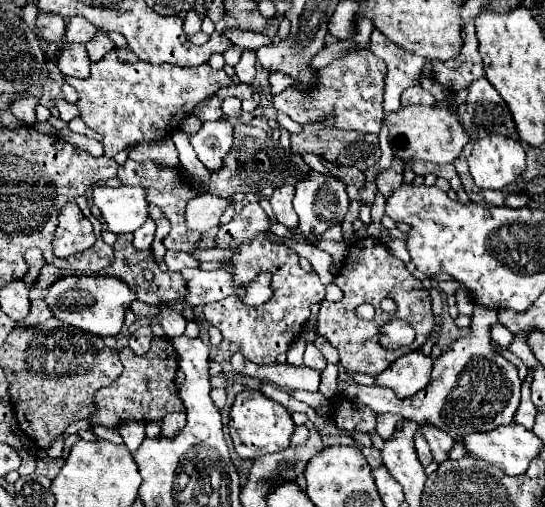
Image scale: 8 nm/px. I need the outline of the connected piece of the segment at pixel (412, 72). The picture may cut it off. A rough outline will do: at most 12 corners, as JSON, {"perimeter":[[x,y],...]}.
{"perimeter":[[373,30],[369,50],[387,64],[385,116],[427,60]]}

